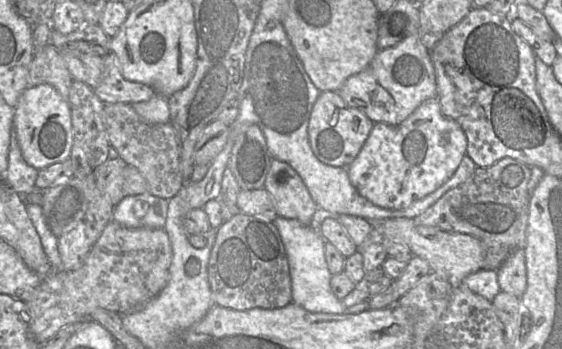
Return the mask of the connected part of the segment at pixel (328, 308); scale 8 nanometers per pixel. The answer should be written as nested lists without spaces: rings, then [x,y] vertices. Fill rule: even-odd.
[[[278,216],[274,221],[288,259],[292,286],[292,302],[312,313],[344,314],[346,307],[330,287],[330,273],[325,259],[325,239],[317,227],[302,224],[296,219]]]

